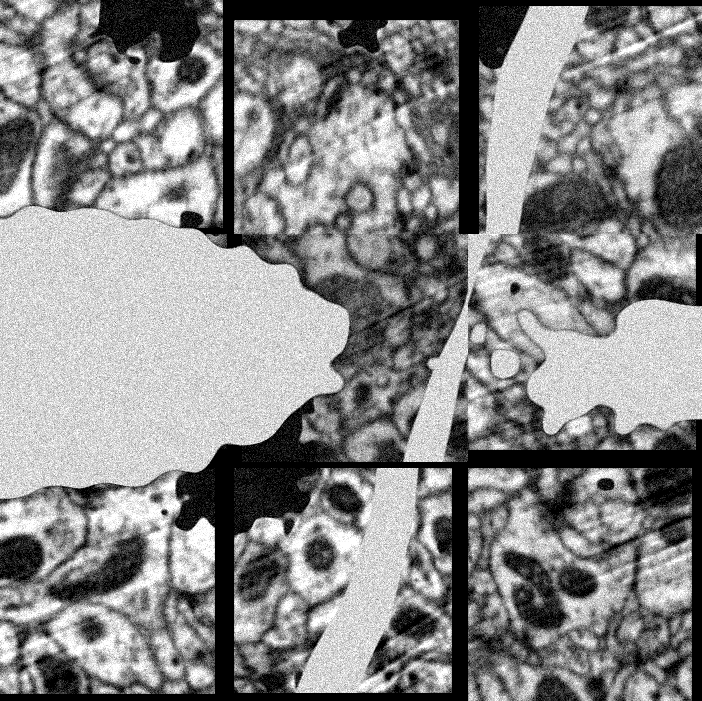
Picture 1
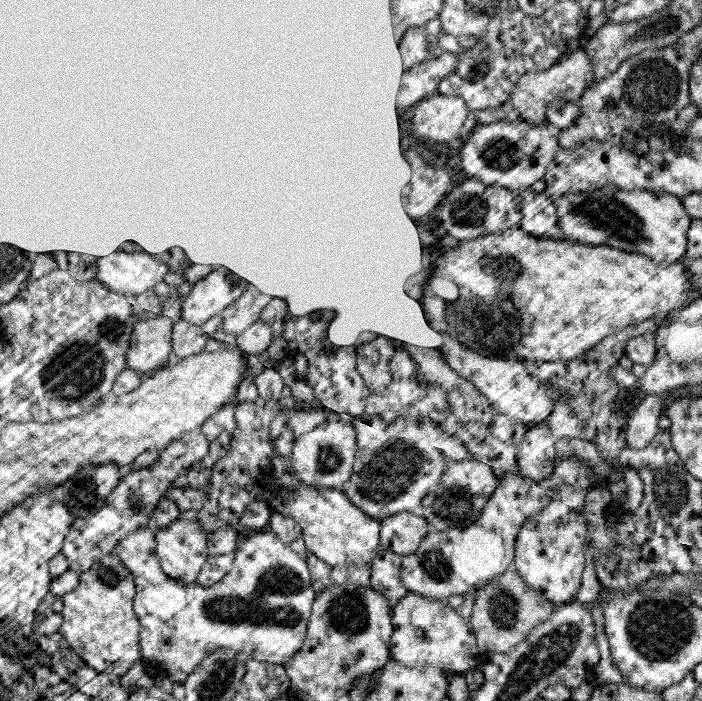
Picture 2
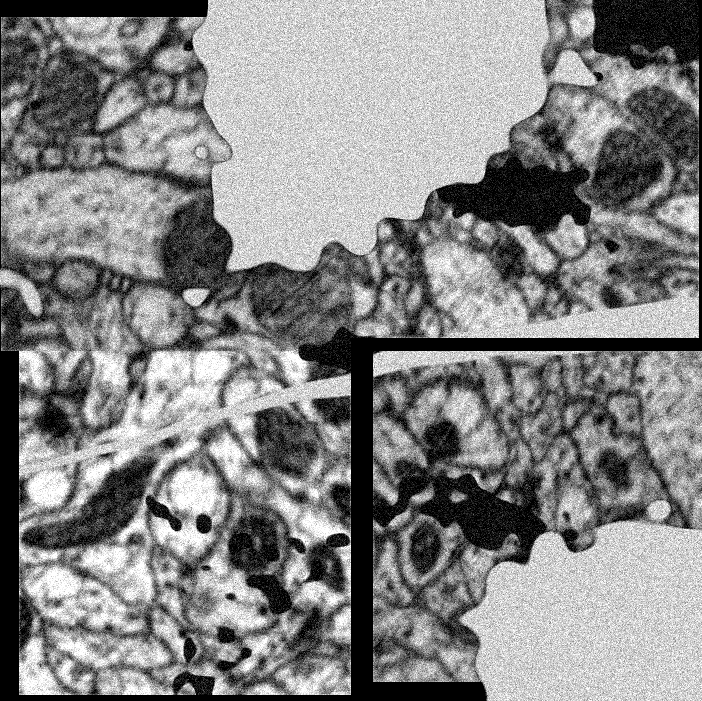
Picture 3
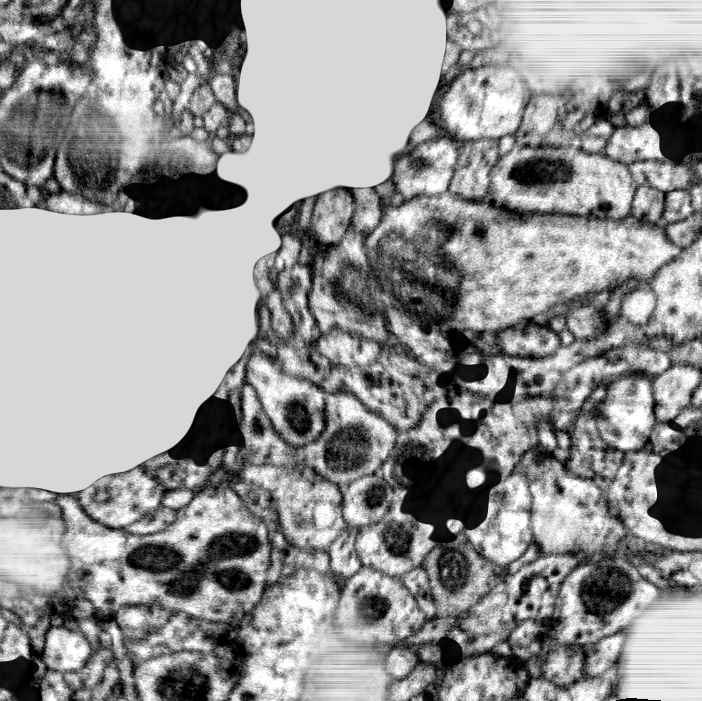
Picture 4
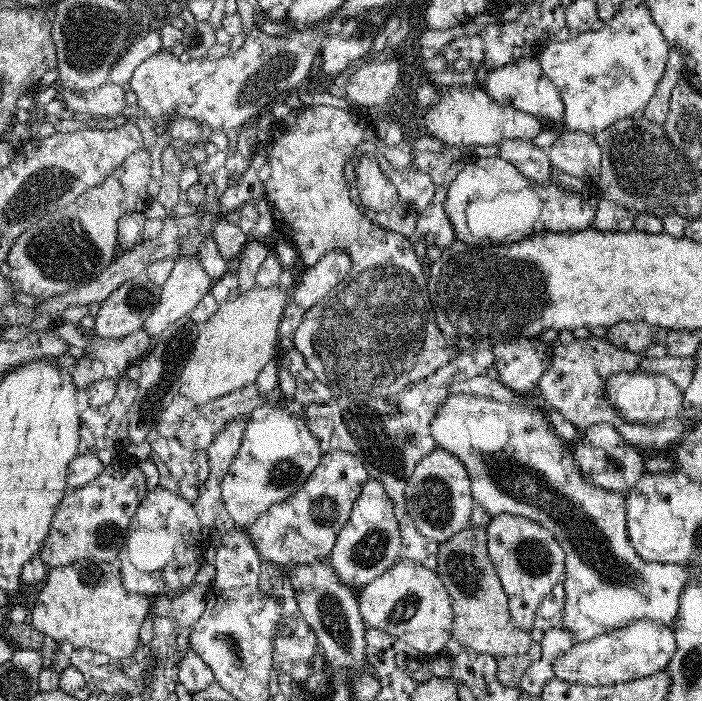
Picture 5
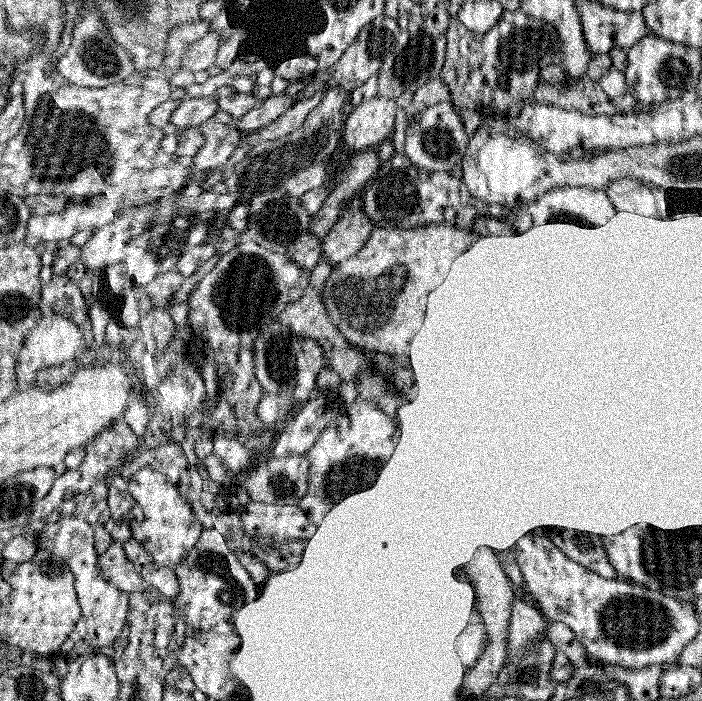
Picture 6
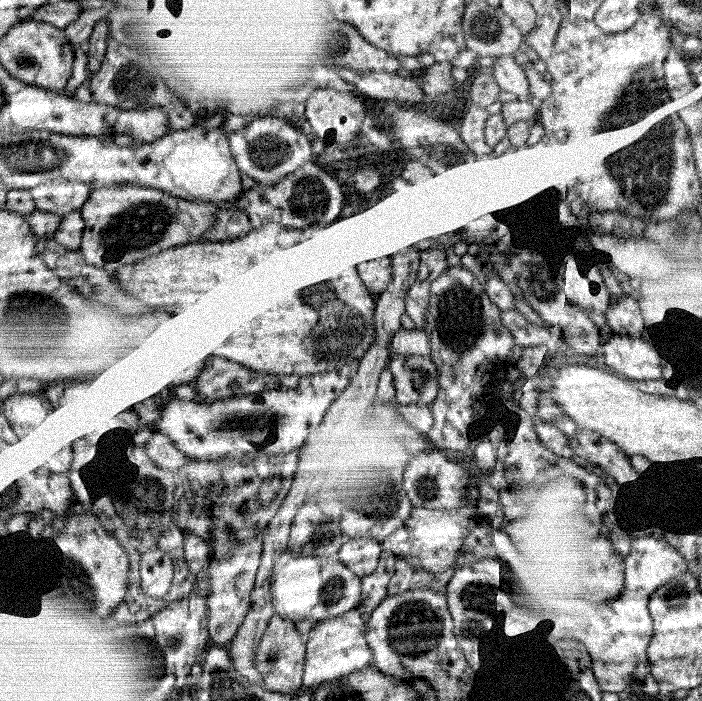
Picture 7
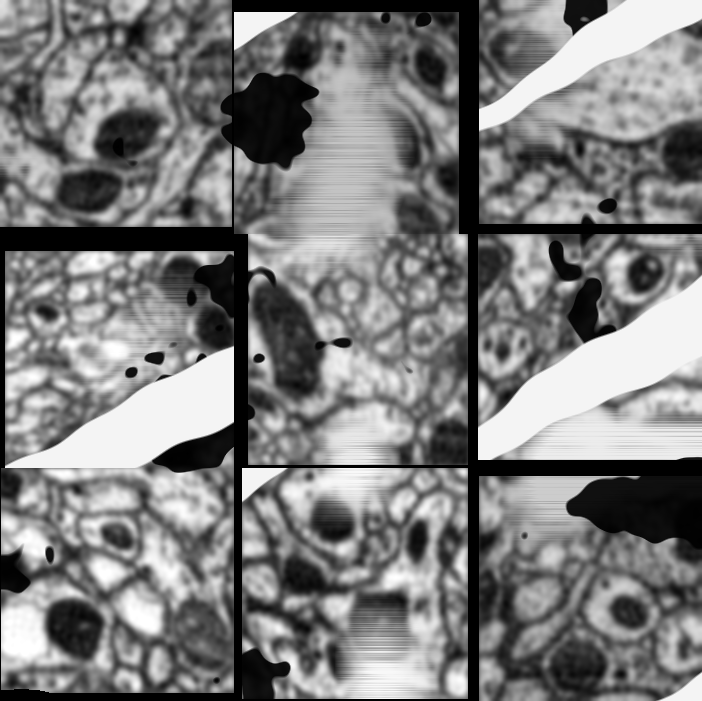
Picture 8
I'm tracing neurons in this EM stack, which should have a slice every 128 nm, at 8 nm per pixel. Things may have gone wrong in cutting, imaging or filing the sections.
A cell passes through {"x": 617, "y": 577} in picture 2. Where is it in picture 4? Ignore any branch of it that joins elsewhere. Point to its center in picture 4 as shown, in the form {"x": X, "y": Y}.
{"x": 591, "y": 459}

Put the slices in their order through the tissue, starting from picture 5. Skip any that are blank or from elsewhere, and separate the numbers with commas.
5, 3, 1, 4, 2, 7, 6, 8

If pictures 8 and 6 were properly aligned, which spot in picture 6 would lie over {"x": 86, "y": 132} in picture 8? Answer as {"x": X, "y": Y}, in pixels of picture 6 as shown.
{"x": 622, "y": 558}

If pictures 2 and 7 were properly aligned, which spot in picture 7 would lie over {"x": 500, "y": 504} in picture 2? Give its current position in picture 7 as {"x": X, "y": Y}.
{"x": 281, "y": 535}

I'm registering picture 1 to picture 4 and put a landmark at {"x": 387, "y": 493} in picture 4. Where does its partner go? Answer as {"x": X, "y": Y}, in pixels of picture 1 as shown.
{"x": 327, "y": 496}

